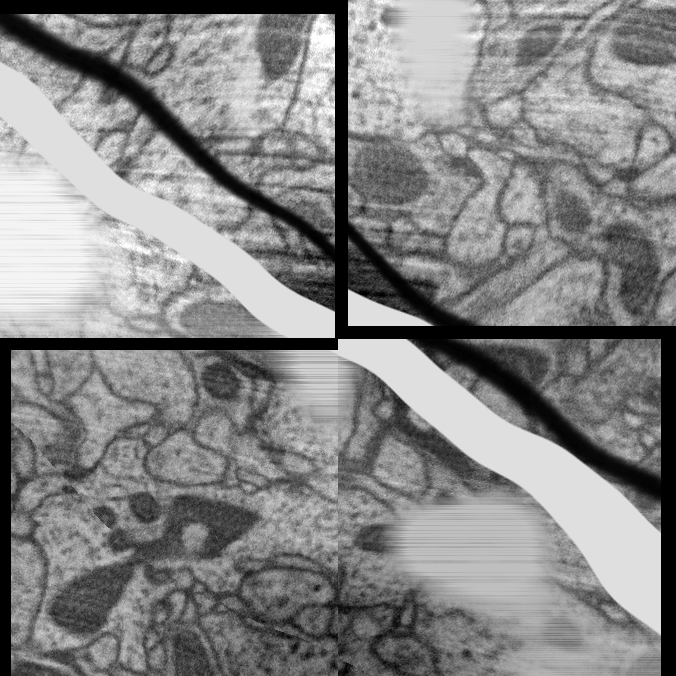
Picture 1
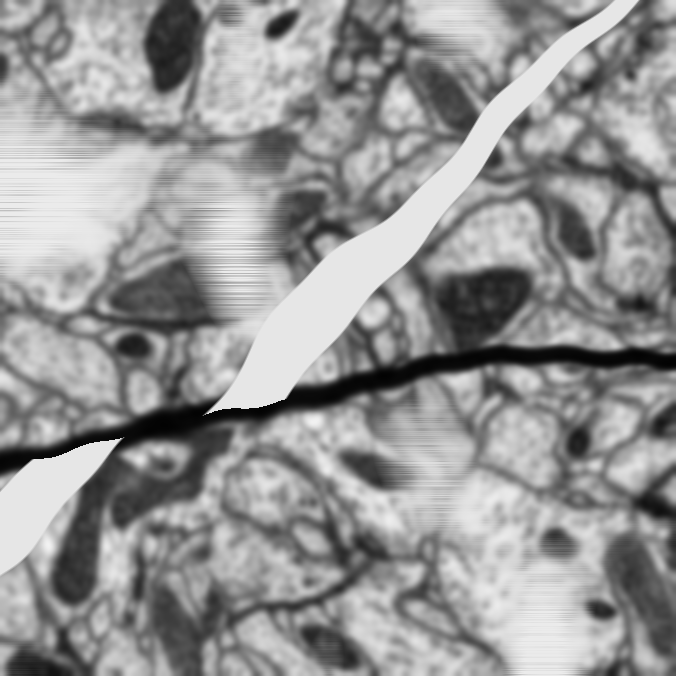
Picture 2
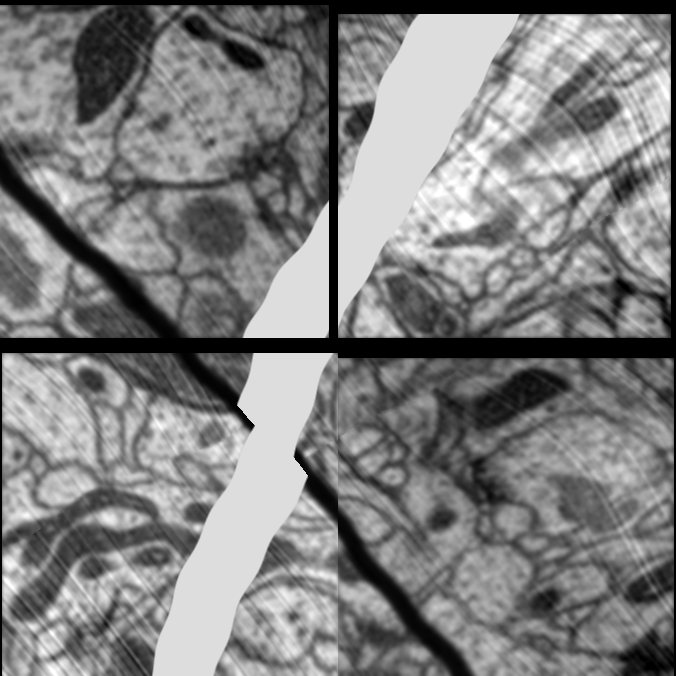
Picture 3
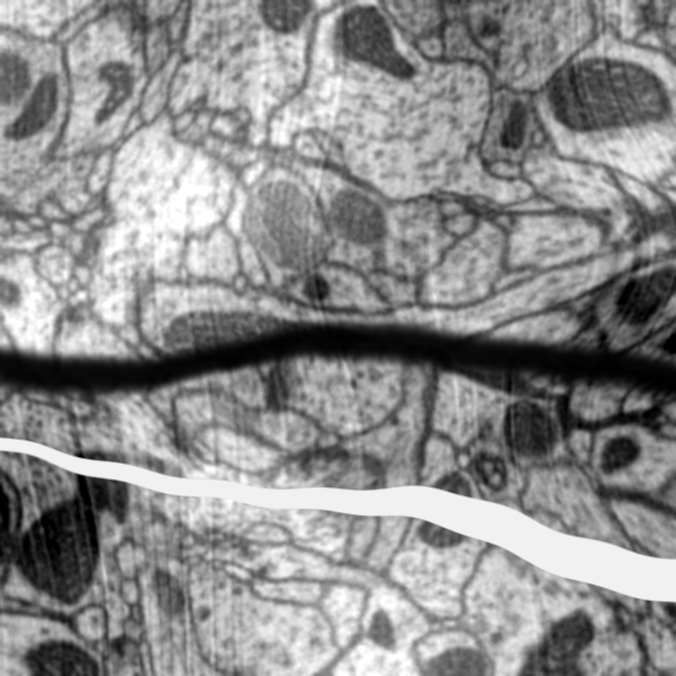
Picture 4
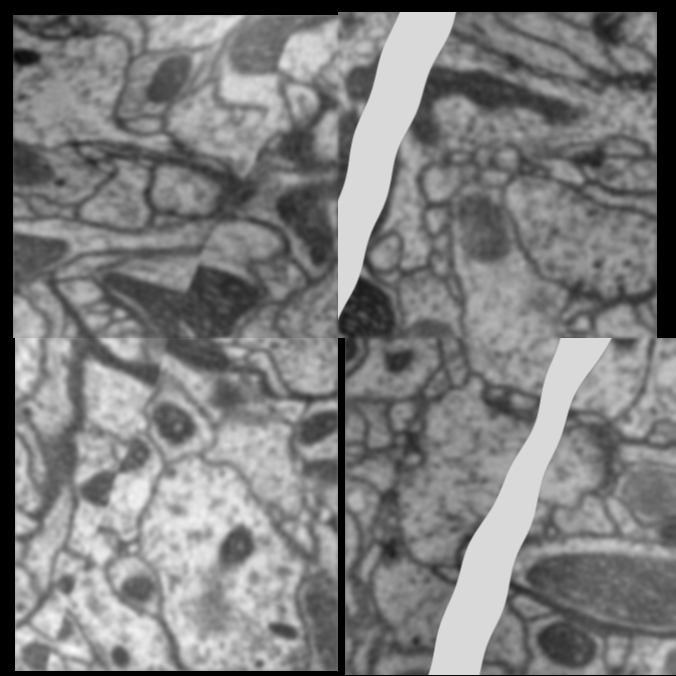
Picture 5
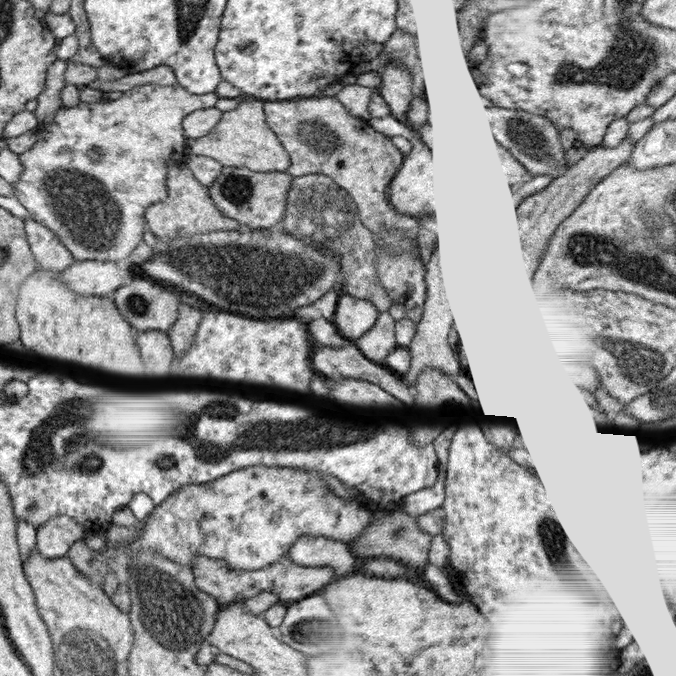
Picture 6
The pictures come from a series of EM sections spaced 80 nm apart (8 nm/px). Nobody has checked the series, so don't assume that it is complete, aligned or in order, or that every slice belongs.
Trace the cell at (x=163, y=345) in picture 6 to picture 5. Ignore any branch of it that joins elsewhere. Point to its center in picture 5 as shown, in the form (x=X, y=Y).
(x=585, y=46)

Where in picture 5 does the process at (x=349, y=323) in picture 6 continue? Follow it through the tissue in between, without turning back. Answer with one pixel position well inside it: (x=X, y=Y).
(x=78, y=294)

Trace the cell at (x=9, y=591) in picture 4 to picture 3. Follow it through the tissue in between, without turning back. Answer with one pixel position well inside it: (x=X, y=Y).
(x=63, y=549)

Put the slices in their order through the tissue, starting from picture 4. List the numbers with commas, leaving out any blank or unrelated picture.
4, 5, 1, 2, 3, 6

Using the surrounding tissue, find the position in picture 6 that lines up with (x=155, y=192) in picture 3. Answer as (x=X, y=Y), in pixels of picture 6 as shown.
(x=258, y=106)

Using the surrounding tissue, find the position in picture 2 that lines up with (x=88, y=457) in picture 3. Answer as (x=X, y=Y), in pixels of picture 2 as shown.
(x=119, y=408)

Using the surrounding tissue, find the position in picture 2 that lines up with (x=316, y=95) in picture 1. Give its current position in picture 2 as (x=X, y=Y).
(x=211, y=96)

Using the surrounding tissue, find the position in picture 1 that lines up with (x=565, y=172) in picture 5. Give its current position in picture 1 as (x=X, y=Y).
(x=225, y=585)

